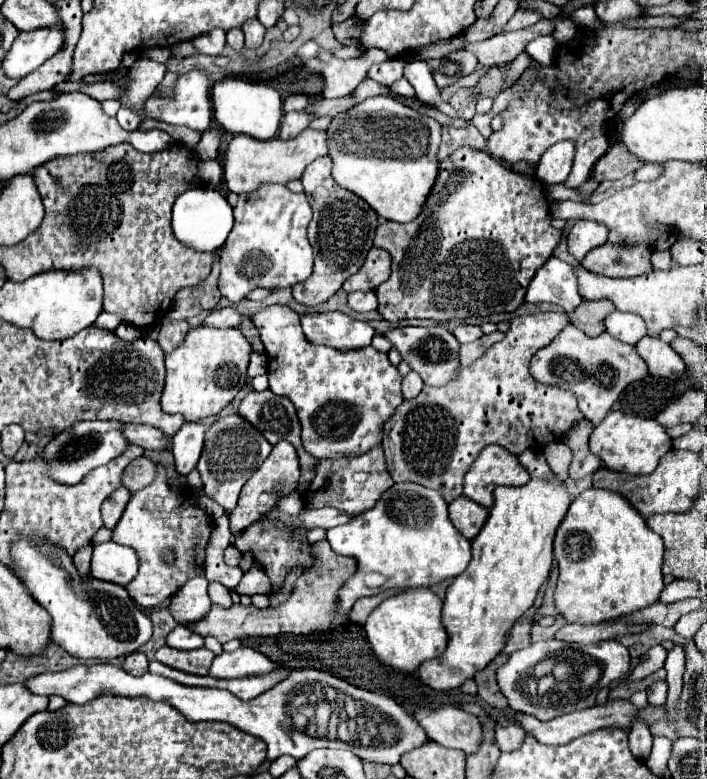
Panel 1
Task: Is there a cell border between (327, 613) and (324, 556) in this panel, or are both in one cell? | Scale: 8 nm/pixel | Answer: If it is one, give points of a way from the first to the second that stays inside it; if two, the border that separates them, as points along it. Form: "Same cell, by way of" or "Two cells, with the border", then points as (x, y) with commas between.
Same cell, by way of (327, 585)

